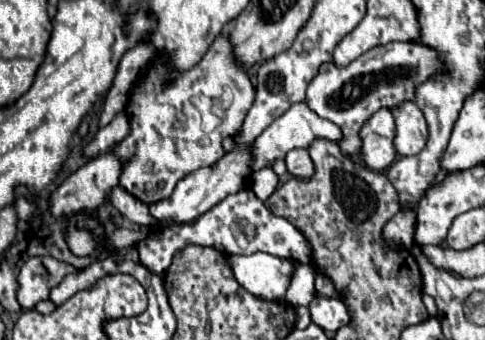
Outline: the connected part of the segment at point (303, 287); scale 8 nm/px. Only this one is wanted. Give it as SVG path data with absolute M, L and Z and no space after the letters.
M297 263L293 281L287 289L285 301L299 307L299 305L309 305L311 299L315 297L315 269L313 265L301 265Z

